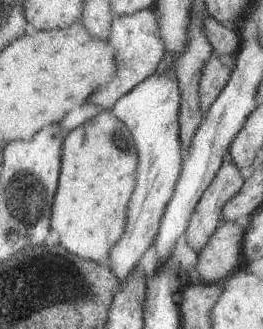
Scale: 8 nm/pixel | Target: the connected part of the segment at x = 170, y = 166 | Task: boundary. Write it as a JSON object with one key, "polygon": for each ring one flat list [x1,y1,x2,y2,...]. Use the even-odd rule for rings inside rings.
{"polygon":[[173,72,167,74,154,74,143,80,136,88,119,98,109,111,123,122,130,130,132,138,138,150,138,170,136,170,136,186,128,204,128,216,126,216,126,230,122,238,110,248,108,263,111,270,120,282,124,282,126,276,139,264,144,253,153,246,154,239,159,231,159,226,166,210,166,205,172,198,176,184,180,180,183,162,182,148,180,147,179,112,182,102,182,92,178,86,178,76]]}

